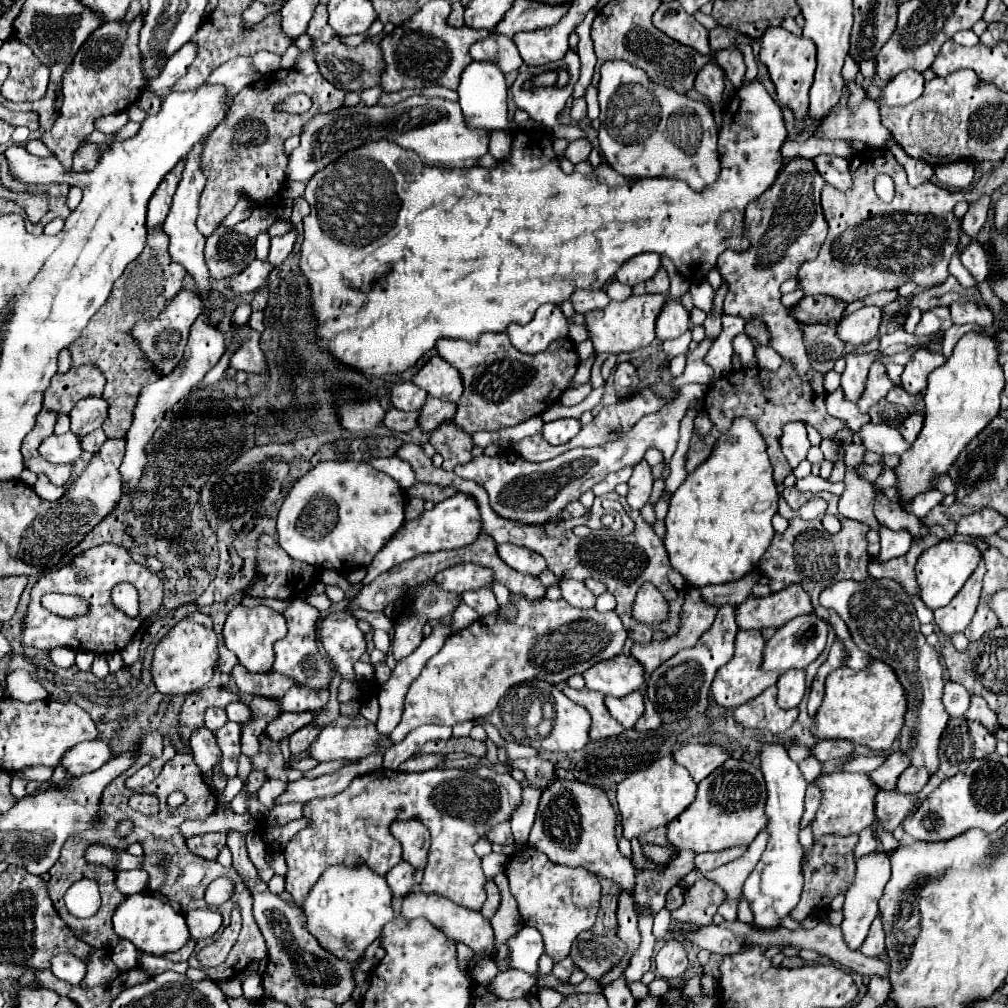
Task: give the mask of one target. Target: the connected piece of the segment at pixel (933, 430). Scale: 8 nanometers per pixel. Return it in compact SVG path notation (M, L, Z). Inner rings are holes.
M969 331L959 339L947 363L929 375L923 431L911 449L901 457L895 471L899 475L899 493L905 501L917 493L929 491L933 473L947 473L965 445L999 413L999 397L1005 387L1005 375L997 363L997 355L999 351L995 337Z

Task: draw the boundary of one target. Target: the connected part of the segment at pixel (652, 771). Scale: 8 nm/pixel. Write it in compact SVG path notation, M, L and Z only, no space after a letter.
M673 755L659 757L649 767L631 773L617 787L617 805L623 823L623 835L627 839L633 839L645 831L669 825L669 821L677 819L677 815L681 815L681 811L685 811L685 807L693 803L695 793L697 783L689 775L689 771L685 771L685 767L675 763Z

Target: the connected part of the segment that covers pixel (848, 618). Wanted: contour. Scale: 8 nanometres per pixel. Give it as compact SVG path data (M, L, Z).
M867 577L861 583L849 579L827 587L819 595L819 603L841 615L841 619L849 627L855 645L861 651L865 651L869 657L881 659L897 673L907 691L907 715L899 735L901 751L911 759L913 765L925 767L929 769L929 773L935 773L939 765L939 737L949 721L949 715L941 703L945 685L943 665L937 649L931 647L919 631L921 623L915 615L915 607L909 595L893 579Z

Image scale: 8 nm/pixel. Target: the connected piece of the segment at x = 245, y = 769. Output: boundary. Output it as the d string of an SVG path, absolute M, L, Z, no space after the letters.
M239 755L237 757L237 777L243 781L243 783L247 783L247 777L249 777L249 773L253 771L253 761L247 757L247 755Z

